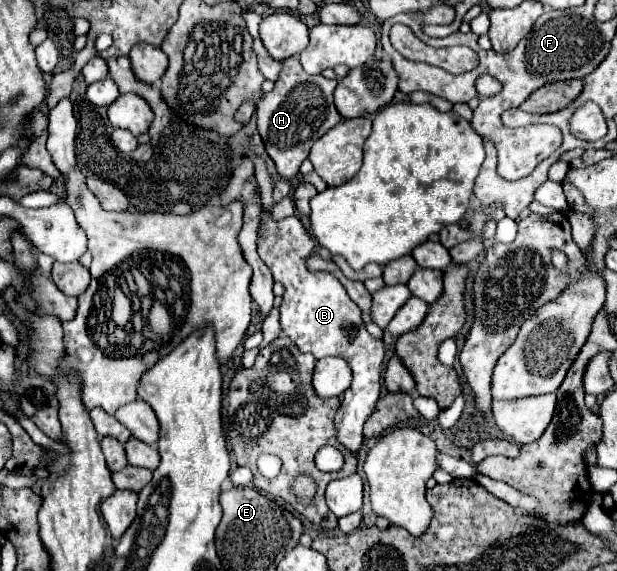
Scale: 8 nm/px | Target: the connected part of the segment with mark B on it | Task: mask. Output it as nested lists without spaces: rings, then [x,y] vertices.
[[[262,205],[260,231],[258,231],[258,255],[272,271],[274,281],[284,285],[284,301],[280,305],[282,331],[298,345],[300,351],[312,353],[316,359],[336,355],[348,361],[354,383],[344,393],[344,401],[334,417],[336,439],[352,453],[356,453],[364,441],[362,425],[372,415],[374,403],[380,397],[380,367],[384,361],[384,343],[374,341],[364,327],[362,311],[348,297],[342,283],[328,271],[310,271],[306,261],[314,255],[316,241],[306,231],[302,221],[292,215],[276,221],[272,213]]]

